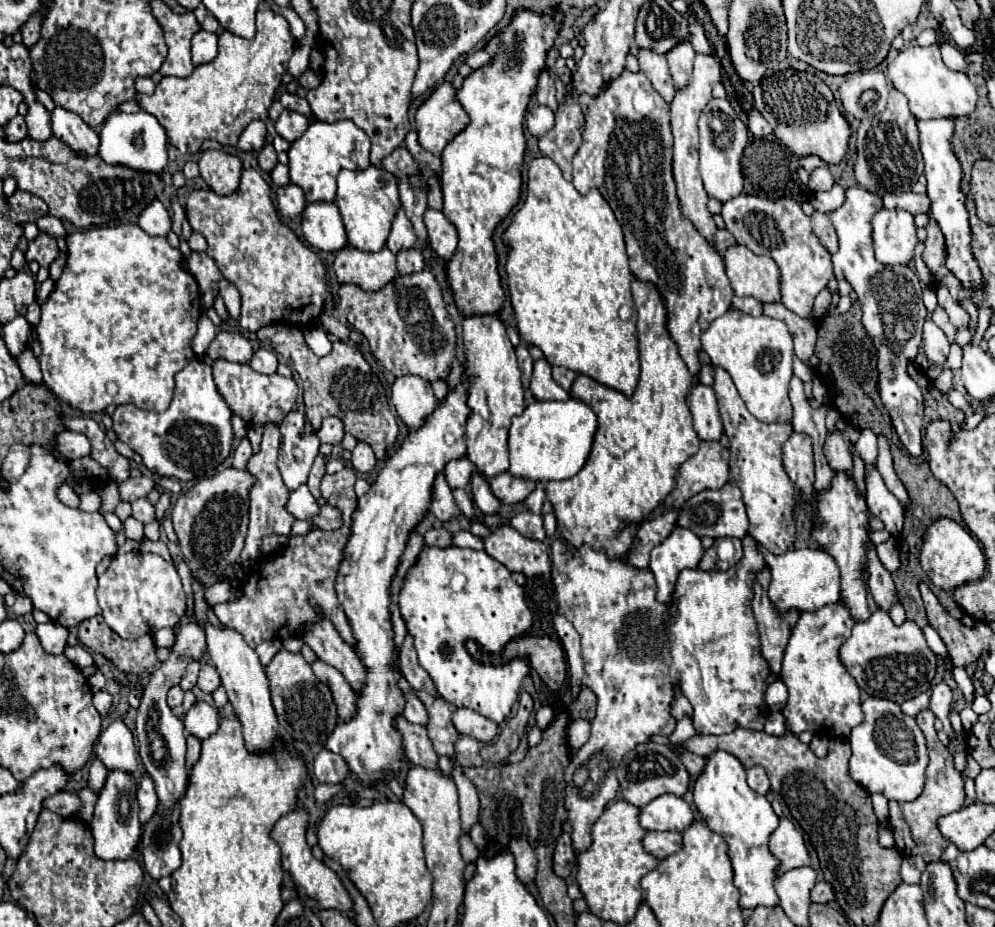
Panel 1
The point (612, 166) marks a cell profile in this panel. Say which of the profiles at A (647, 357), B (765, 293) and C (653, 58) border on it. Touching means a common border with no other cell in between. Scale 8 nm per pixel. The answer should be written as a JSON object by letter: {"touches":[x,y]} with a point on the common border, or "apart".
{"A":{"touches":[666,325]},"B":{"touches":[727,276]},"C":{"touches":[654,87]}}

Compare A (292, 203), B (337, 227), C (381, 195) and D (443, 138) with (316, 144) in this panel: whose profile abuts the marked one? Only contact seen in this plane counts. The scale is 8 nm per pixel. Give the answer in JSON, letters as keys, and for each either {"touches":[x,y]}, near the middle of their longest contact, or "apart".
{"A":{"touches":[300,188]},"B":{"touches":[319,200]},"C":{"touches":[344,169]},"D":"apart"}

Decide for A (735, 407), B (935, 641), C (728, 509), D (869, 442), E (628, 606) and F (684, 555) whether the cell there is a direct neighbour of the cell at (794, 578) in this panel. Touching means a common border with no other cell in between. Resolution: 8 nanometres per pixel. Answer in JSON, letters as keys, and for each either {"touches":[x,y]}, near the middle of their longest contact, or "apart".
{"A":{"touches":[774,553]},"B":"apart","C":"apart","D":"apart","E":{"touches":[763,557]},"F":"apart"}

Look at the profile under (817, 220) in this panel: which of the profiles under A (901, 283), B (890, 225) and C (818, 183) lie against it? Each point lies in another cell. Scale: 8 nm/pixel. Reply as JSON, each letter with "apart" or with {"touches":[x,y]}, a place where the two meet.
{"A":{"touches":[835,232]},"B":"apart","C":"apart"}

